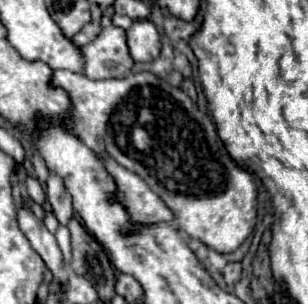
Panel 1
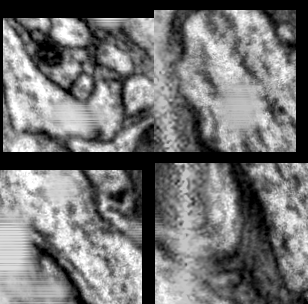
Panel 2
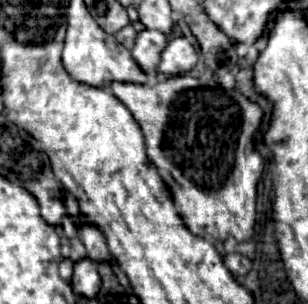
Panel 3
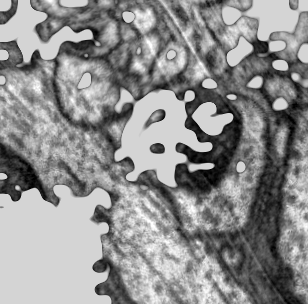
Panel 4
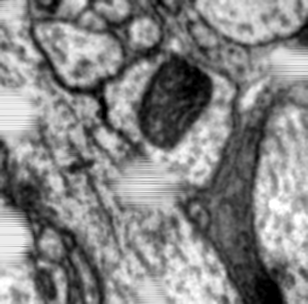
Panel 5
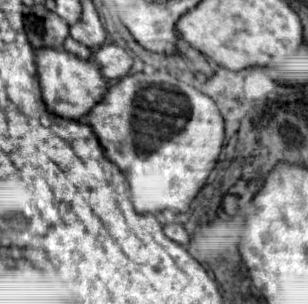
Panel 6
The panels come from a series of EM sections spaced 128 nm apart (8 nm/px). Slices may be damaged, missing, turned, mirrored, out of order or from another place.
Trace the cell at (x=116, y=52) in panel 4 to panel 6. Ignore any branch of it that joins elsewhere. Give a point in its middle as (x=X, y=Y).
(x=76, y=49)

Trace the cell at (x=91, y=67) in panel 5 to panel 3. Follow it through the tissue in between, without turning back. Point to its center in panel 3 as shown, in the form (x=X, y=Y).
(x=90, y=55)

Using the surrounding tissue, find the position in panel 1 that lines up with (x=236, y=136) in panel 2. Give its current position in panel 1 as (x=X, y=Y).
(x=252, y=132)

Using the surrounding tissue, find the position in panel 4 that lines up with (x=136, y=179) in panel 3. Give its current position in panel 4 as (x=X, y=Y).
(x=131, y=201)

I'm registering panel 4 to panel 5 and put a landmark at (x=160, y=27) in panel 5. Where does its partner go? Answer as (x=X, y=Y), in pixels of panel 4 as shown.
(x=185, y=56)

